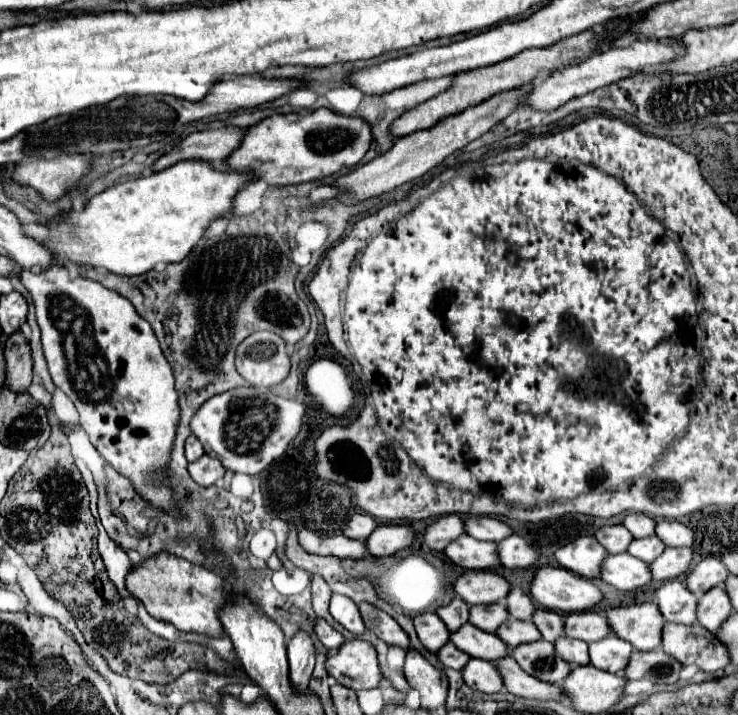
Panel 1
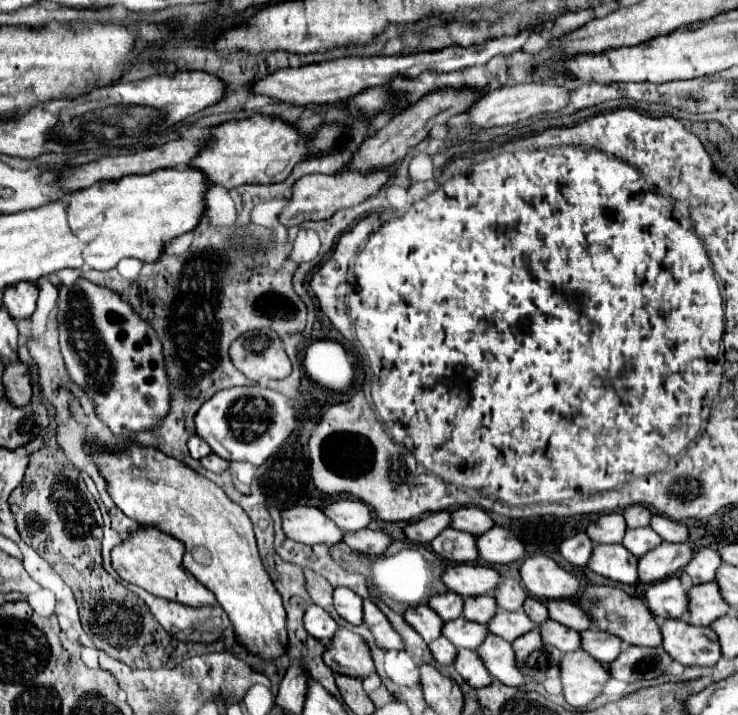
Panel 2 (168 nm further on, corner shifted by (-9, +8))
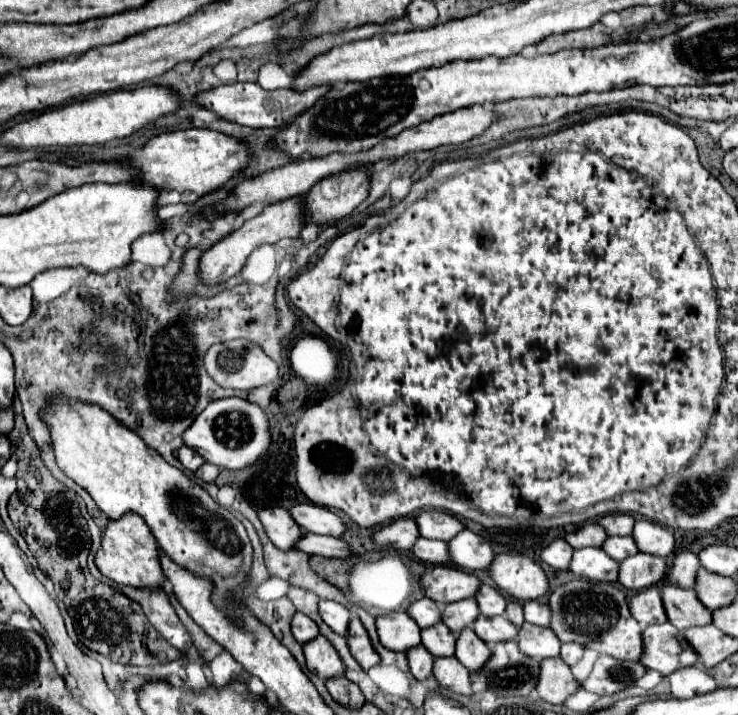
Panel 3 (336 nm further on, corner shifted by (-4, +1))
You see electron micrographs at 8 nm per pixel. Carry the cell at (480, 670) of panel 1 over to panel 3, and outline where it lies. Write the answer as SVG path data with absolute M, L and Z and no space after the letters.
M440 657L434 659L434 677L440 687L446 687L458 695L472 695L472 681L468 669L458 663L456 657Z

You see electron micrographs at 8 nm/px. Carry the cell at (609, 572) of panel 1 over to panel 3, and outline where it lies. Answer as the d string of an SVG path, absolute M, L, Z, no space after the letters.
M594 547L574 551L570 571L574 575L582 575L592 581L604 581L604 583L618 581L618 563L610 559L602 549Z

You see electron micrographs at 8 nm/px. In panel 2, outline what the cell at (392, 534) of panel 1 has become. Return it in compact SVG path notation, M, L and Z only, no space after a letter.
M363 528L359 532L347 532L347 540L343 540L349 548L361 552L361 554L373 554L381 556L393 542L391 536L385 530L379 528Z

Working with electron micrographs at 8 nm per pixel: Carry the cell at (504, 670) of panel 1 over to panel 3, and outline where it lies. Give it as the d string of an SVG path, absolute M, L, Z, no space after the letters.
M464 627L456 639L456 653L454 655L468 671L474 673L490 657L490 647L486 643L482 643L470 627Z

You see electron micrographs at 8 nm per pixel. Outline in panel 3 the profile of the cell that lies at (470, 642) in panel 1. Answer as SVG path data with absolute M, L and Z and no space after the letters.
M436 623L432 627L422 629L422 647L426 647L428 653L434 657L450 657L454 655L454 633L448 631L444 623Z

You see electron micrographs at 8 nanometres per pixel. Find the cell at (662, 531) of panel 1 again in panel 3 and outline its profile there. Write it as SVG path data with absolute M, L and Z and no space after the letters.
M640 519L634 525L632 539L640 553L668 557L674 549L674 537L670 531L666 531L662 525L652 523L648 519Z

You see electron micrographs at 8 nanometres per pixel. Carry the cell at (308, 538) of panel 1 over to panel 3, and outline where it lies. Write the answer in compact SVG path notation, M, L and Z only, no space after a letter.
M264 507L258 509L258 519L262 521L268 539L278 549L292 549L294 539L302 535L302 529L290 519L288 511L284 507Z

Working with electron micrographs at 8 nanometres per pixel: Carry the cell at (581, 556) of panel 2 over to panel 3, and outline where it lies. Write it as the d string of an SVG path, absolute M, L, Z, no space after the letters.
M556 539L556 541L552 541L548 547L542 549L540 559L542 559L546 565L550 565L552 569L566 571L568 565L570 565L572 553L574 553L574 549L572 549L564 539Z

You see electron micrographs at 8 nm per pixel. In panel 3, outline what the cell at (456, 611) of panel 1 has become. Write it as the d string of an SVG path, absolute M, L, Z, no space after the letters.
M420 599L420 601L414 601L410 607L408 607L408 611L406 611L414 621L416 621L416 625L418 627L432 627L434 623L438 623L440 621L440 605L438 603L434 603L434 601L430 601L430 599Z

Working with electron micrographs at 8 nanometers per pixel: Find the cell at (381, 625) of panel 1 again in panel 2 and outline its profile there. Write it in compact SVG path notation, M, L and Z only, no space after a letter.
M369 598L363 602L363 618L365 618L365 624L371 628L371 632L375 636L375 644L379 648L383 648L383 650L403 650L405 648L399 632L393 628L389 618Z

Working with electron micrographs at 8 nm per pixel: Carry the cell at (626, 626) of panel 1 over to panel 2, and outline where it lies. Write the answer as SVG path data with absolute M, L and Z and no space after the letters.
M591 586L585 588L579 596L579 606L591 612L593 616L593 628L603 630L609 634L619 636L627 644L639 644L639 646L661 646L661 628L655 618L655 614L647 608L647 604L641 598L629 596L619 588L611 586Z

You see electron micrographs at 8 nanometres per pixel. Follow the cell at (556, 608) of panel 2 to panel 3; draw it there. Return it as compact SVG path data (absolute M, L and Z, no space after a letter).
M526 601L522 607L524 607L524 619L528 623L548 627L548 623L550 623L550 607L544 601Z

